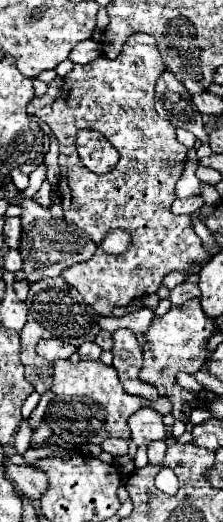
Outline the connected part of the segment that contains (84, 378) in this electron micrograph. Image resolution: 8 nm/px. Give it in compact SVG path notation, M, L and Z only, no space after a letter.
M54 361L54 383L50 391L54 397L46 407L44 421L52 427L56 437L76 447L88 443L100 445L108 437L130 439L126 421L144 405L142 399L132 397L122 389L116 369L100 361Z

